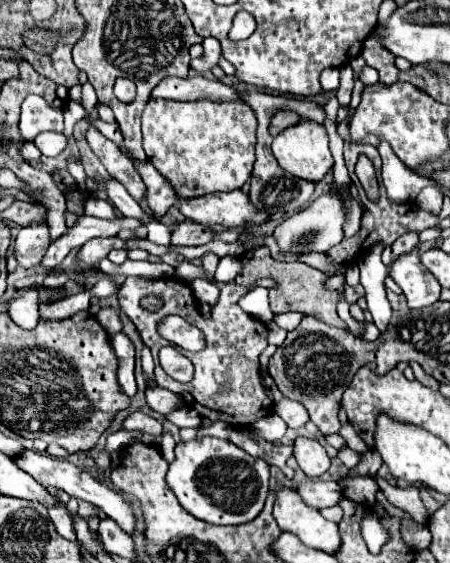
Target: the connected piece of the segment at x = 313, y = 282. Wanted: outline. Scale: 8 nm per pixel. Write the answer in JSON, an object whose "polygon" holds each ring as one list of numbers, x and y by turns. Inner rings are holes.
{"polygon":[[257,247,249,259,243,259,243,271,235,279,237,285,241,285,245,289,253,289,259,279,269,277,269,279,273,279,277,283,275,287,269,289,269,305,271,305,273,315,287,313,287,311,297,311,297,313,303,313,303,315,311,315,311,317,315,317,315,319,319,319,319,321,323,321,327,325,345,329,345,323,337,315,339,293,329,291,325,287,325,281,329,279,329,275,325,275,323,271,319,271,315,267,309,267,303,261,283,263,283,261,277,261,277,259,273,259,269,255,263,257,263,251,267,251,267,247],[323,309,329,309,329,313,321,313]]}

